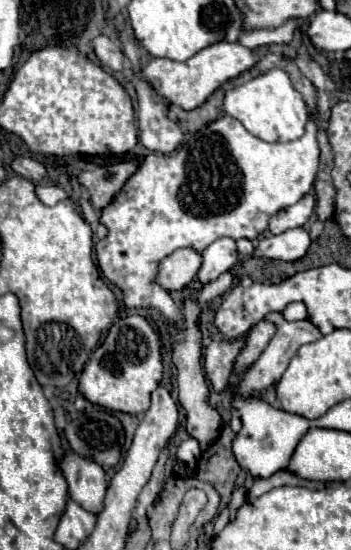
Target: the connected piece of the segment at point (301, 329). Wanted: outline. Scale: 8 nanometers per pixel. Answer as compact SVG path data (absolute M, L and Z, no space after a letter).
M278 312L268 314L268 316L266 316L266 320L268 320L268 322L274 322L274 326L276 326L276 334L274 334L274 336L272 336L272 340L268 342L266 350L258 356L258 360L256 360L256 362L254 362L254 364L244 372L244 374L242 374L242 378L240 378L238 386L236 386L236 390L238 390L242 396L252 396L252 394L262 392L264 388L268 388L268 386L276 384L276 382L282 378L282 374L284 374L284 370L286 370L288 362L292 360L292 356L298 352L298 348L300 348L302 344L316 342L316 340L320 340L320 338L322 338L320 330L318 330L310 320L286 322L286 320L284 320L284 316L282 316L282 314L278 314Z

